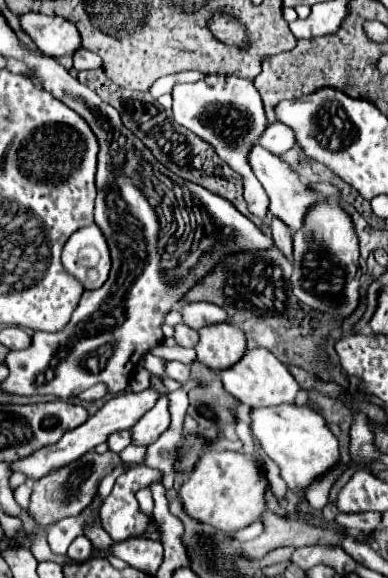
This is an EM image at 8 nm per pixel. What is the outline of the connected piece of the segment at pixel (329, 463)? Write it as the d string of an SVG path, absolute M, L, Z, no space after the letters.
M287 403L279 407L251 409L249 427L253 437L259 441L263 453L281 469L281 477L287 487L299 495L303 495L307 485L311 485L317 477L339 463L337 437L329 431L325 419L307 405Z

